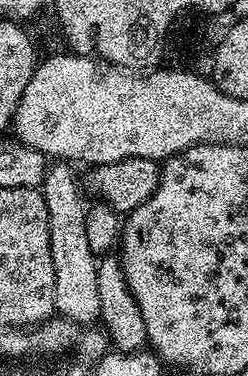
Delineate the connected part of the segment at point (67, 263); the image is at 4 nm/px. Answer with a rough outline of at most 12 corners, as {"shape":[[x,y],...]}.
{"shape":[[70,164],[47,169],[54,309],[99,321],[99,259]]}

